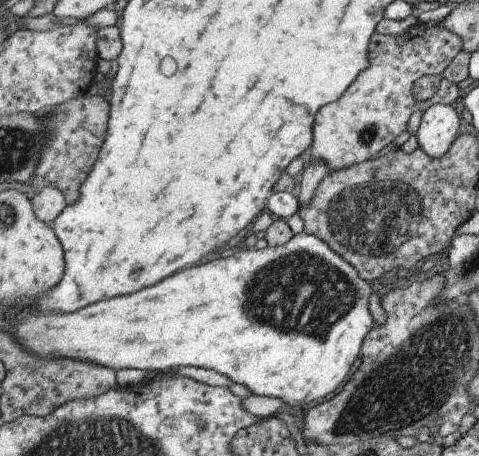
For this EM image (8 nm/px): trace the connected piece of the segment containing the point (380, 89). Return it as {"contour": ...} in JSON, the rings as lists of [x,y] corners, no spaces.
{"contour":[[[417,22],[400,35],[384,35],[375,32],[369,38],[367,46],[368,65],[357,74],[357,78],[345,88],[339,100],[333,104],[327,104],[317,110],[315,120],[313,120],[313,140],[311,141],[310,162],[313,159],[323,159],[328,166],[328,172],[342,169],[352,164],[371,160],[384,152],[389,144],[403,130],[407,128],[409,116],[416,110],[429,108],[434,104],[459,104],[457,94],[458,88],[455,83],[442,78],[439,80],[437,90],[431,98],[424,101],[415,101],[411,96],[411,85],[420,76],[442,76],[446,66],[455,58],[455,55],[462,49],[461,39],[450,30],[447,30],[441,22],[434,26],[424,26]]]}

